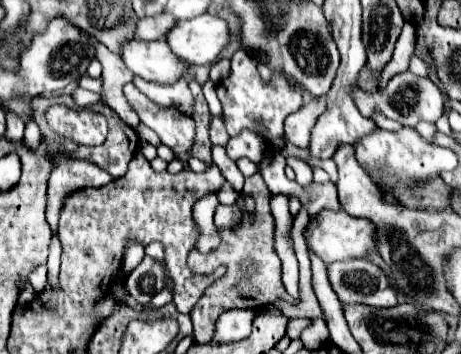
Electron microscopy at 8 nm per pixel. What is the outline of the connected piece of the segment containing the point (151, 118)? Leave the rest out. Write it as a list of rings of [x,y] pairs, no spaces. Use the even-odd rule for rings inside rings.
[[[127,83],[123,87],[123,93],[131,103],[131,107],[137,111],[141,123],[151,127],[161,137],[161,141],[169,149],[173,149],[175,155],[191,151],[193,137],[195,137],[195,121],[191,117],[175,109],[157,107],[133,83]]]

